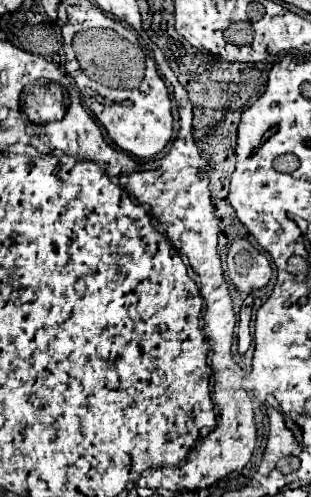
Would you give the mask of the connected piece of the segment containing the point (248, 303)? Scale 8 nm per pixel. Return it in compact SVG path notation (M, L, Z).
M248 295L244 299L244 305L240 309L240 323L238 323L238 351L240 353L246 353L248 347L250 347L250 313L252 313L252 301L254 297Z

